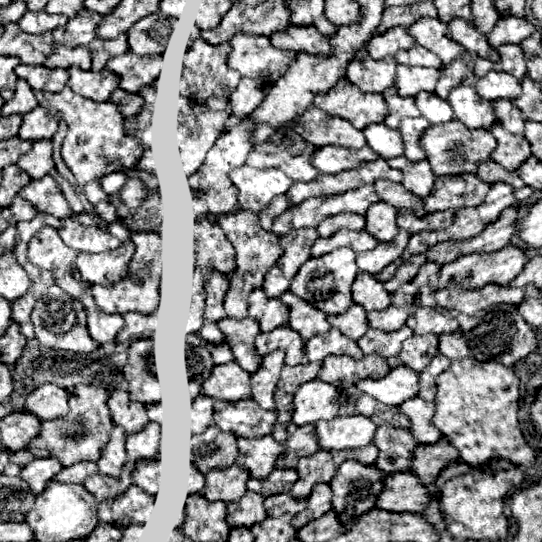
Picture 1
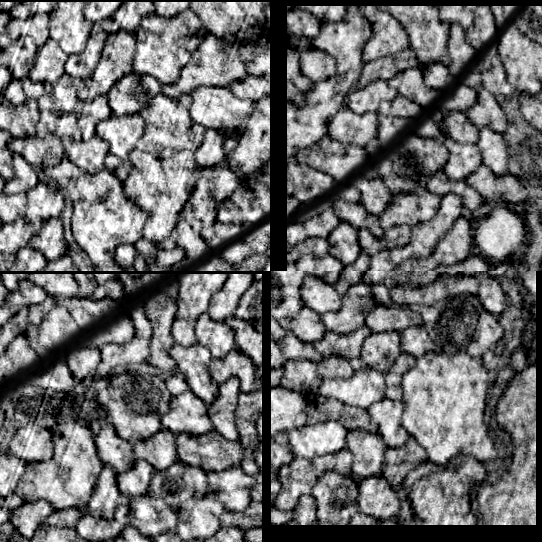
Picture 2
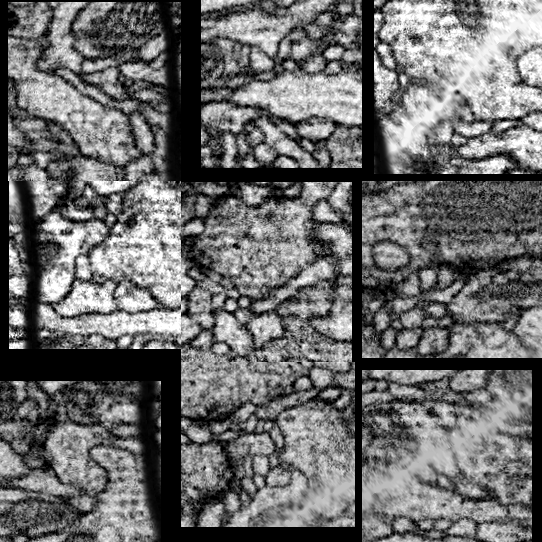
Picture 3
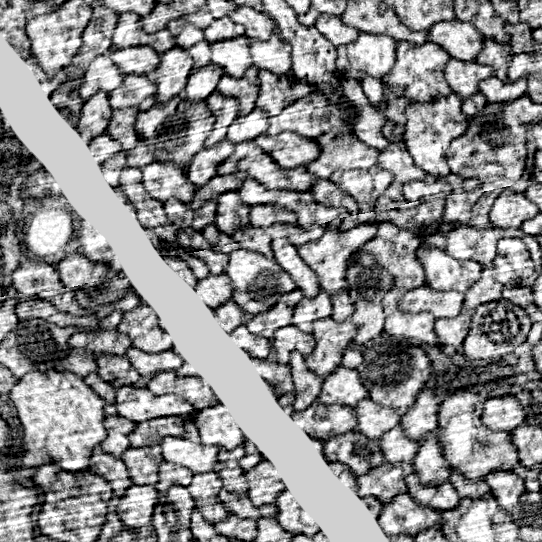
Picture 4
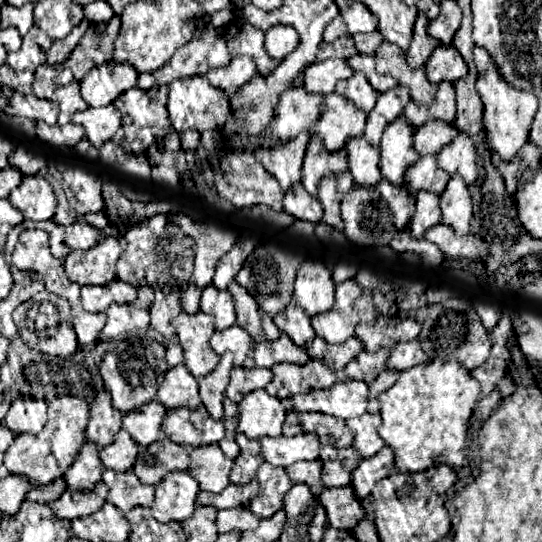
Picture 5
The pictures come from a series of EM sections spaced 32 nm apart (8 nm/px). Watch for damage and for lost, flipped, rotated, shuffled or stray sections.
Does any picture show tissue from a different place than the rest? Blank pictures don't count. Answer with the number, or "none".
3

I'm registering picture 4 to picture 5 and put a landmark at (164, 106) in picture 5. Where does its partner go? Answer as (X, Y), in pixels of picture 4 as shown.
(398, 60)

